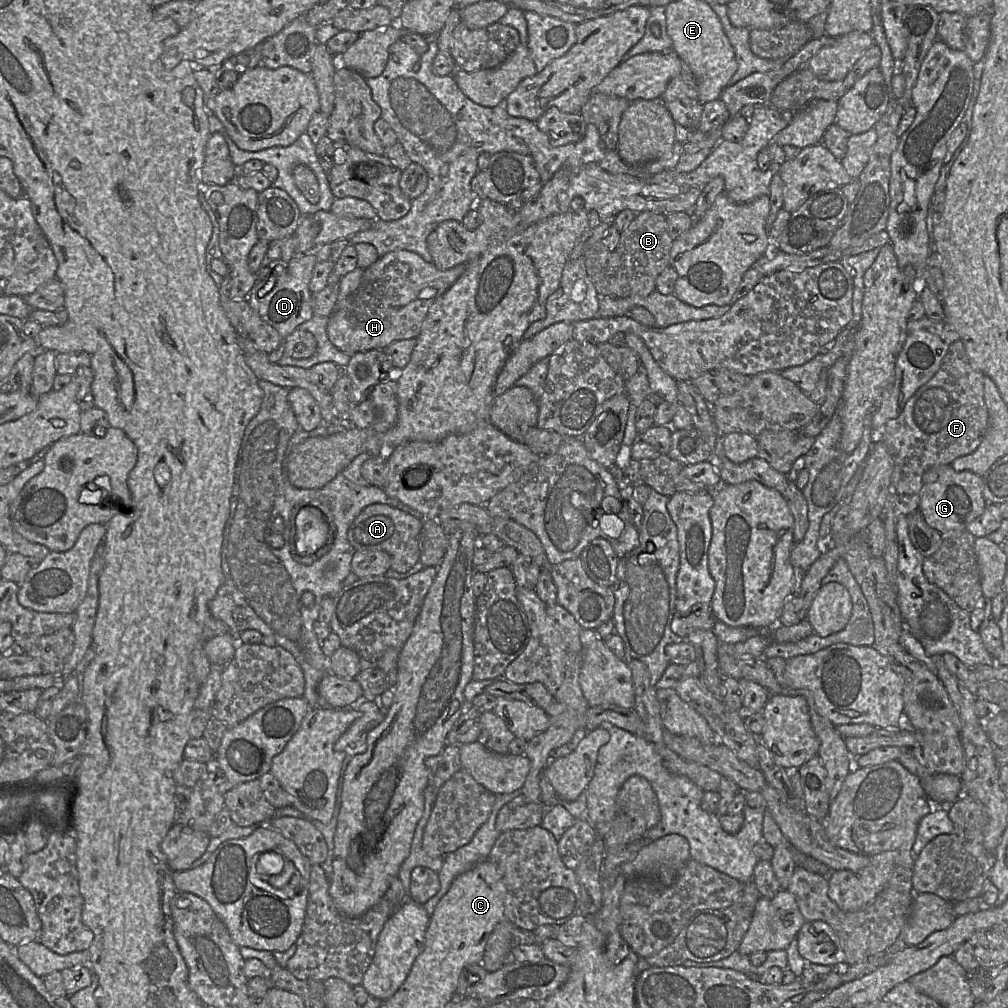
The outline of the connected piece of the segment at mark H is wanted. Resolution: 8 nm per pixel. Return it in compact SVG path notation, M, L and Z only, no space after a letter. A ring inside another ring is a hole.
M397 250L379 257L363 270L357 290L329 316L327 335L342 352L352 355L371 349L384 350L391 343L416 339L429 307L464 273L465 264L442 271L415 252Z

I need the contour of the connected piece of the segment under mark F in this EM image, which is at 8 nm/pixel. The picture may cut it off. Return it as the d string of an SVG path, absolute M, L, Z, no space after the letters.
M959 339L949 346L939 370L907 401L901 414L888 421L879 433L872 432L872 442L882 441L893 460L889 494L883 511L886 536L883 558L888 574L894 582L897 577L899 553L896 524L901 516L919 511L923 474L932 467L950 465L955 459L973 453L985 436L989 415L984 401L983 379L984 375L971 366L964 345Z

